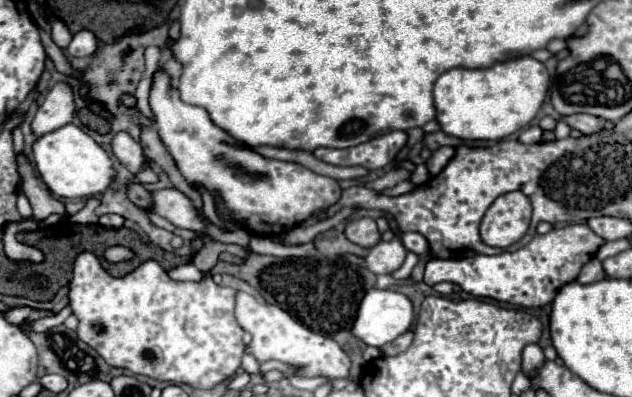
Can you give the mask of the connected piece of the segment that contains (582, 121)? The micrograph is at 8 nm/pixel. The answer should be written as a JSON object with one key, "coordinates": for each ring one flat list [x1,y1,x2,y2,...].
{"coordinates":[[577,113,577,115,567,115,565,119,567,119,567,125,571,129,577,129,577,131,581,131,585,135,589,135,593,131,601,131,605,127,611,127,609,121,603,121,601,117,593,117,593,115,581,115,581,113]]}

